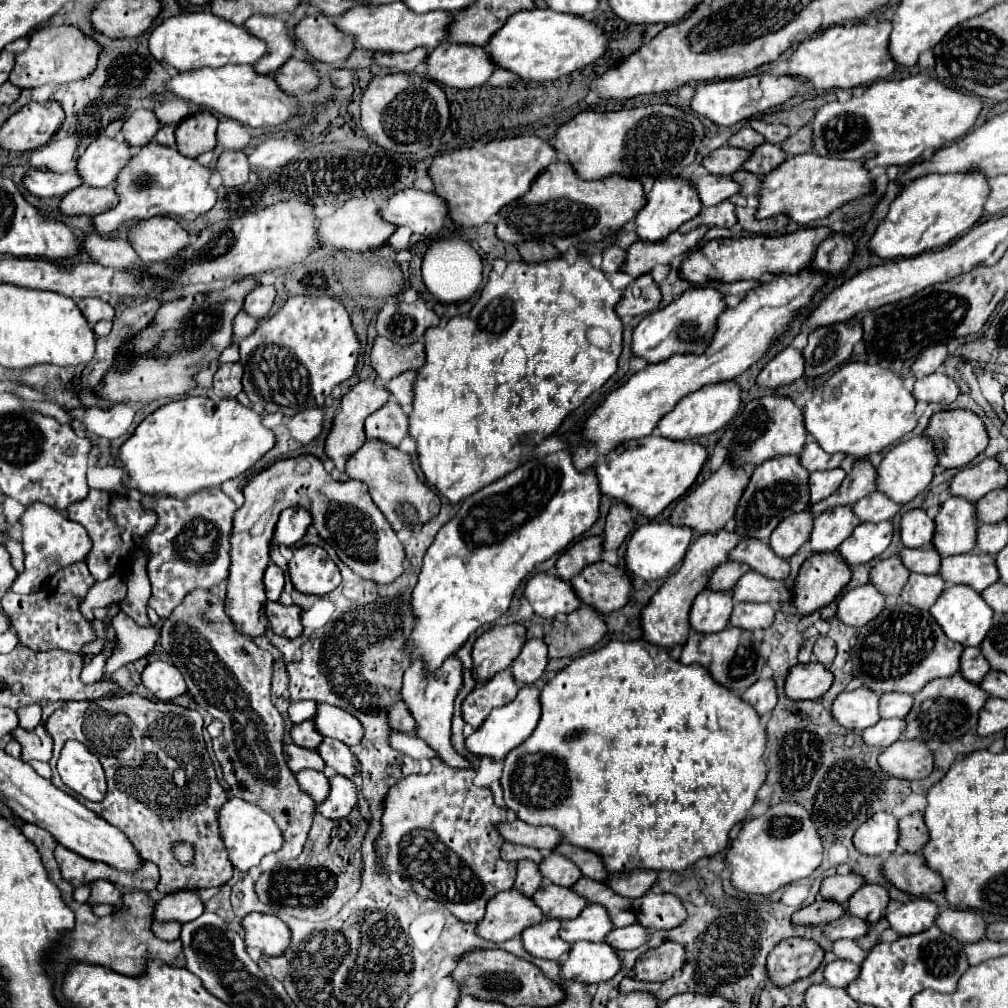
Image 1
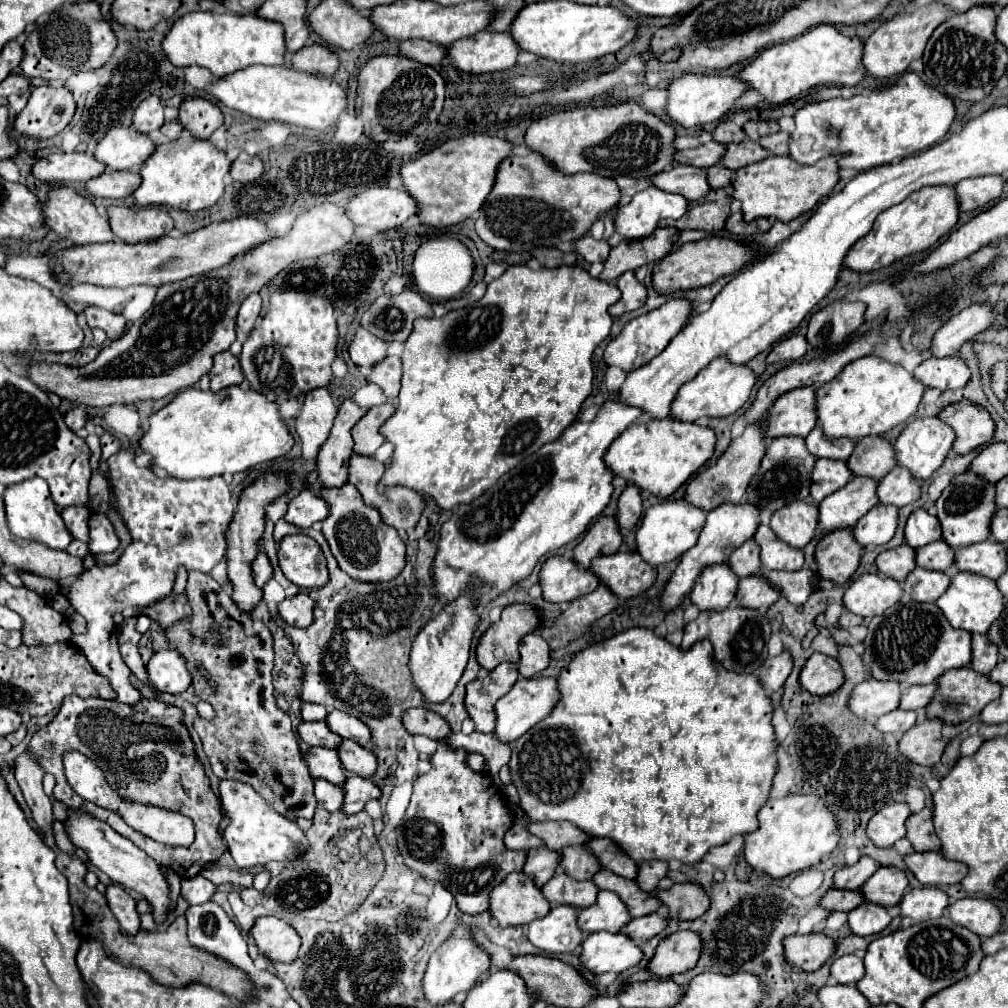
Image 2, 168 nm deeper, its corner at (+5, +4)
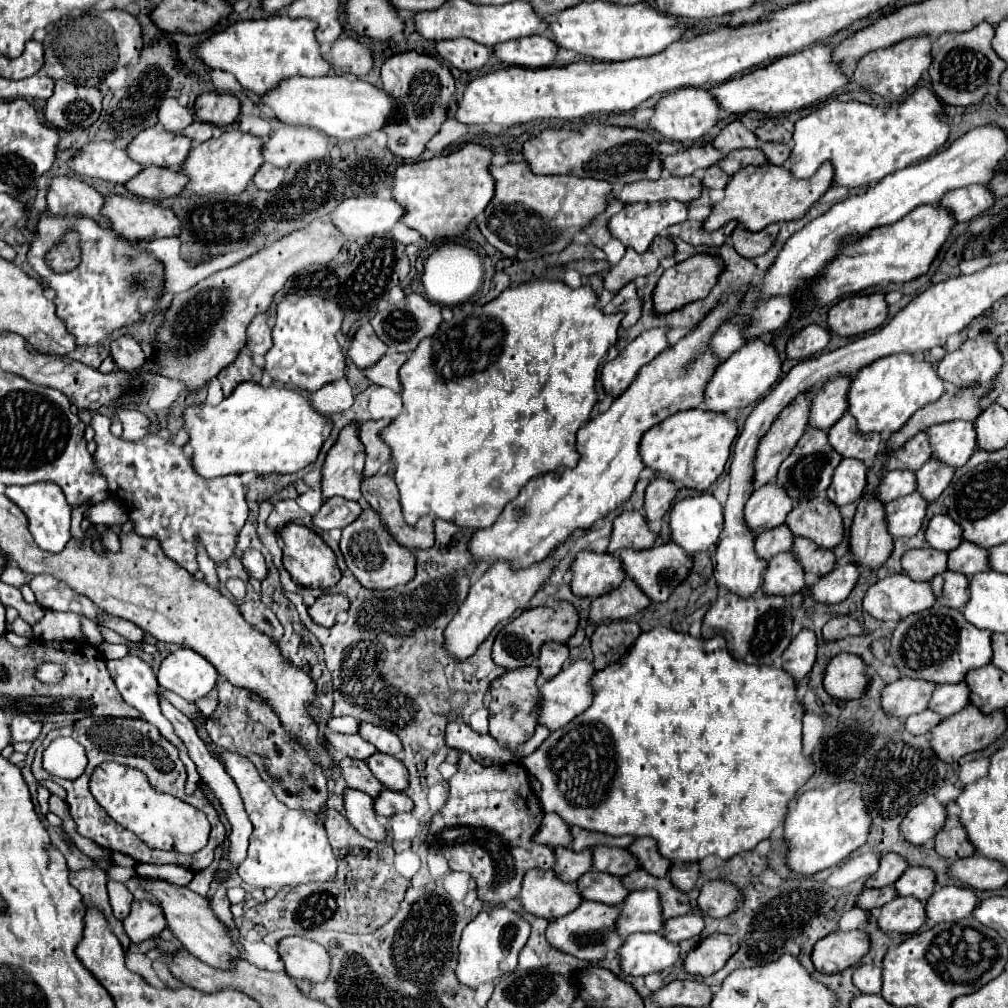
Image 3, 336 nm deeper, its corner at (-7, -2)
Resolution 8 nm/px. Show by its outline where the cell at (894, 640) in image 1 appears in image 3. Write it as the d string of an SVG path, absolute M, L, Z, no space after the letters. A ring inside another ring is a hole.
M933 606L931 610L903 618L891 636L889 654L893 664L911 678L923 678L937 684L963 682L965 674L991 662L991 630L977 630L955 608Z

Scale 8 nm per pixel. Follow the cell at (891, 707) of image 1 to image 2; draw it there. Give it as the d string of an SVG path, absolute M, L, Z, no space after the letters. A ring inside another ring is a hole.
M935 684L927 686L903 686L899 708L901 710L921 710L927 706L935 692Z

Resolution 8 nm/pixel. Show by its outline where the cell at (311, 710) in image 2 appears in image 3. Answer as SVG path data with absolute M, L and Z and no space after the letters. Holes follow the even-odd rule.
M345 716L345 718L331 718L327 722L327 728L333 730L333 732L339 732L339 734L357 734L359 732L359 724L361 724L361 720Z

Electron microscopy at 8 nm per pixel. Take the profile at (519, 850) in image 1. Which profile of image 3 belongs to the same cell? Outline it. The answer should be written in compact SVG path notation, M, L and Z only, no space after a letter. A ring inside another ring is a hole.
M545 814L539 832L533 836L535 842L549 846L569 846L571 844L571 826L559 814Z

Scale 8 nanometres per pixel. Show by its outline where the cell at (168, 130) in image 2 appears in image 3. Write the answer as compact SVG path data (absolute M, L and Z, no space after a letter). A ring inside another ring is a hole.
M195 120L191 126L187 126L187 128L183 130L183 134L189 136L189 138L193 138L195 144L201 144L201 142L205 142L205 140L209 140L209 138L213 136L213 126L211 126L209 122L199 122L199 120Z

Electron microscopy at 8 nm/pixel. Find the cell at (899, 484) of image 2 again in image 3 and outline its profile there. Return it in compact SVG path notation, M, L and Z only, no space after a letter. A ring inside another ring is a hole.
M931 458L929 462L925 462L925 466L915 472L919 484L917 492L921 492L927 502L937 500L939 494L949 486L953 472L953 466L945 466L945 462L937 462L937 458Z

